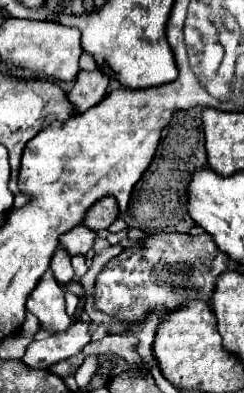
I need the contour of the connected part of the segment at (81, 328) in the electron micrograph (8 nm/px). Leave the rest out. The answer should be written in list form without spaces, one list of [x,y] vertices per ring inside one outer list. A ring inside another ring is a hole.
[[[75,320],[65,332],[47,336],[37,342],[33,340],[21,360],[29,368],[49,368],[51,364],[79,354],[89,340],[89,326],[83,320]]]

